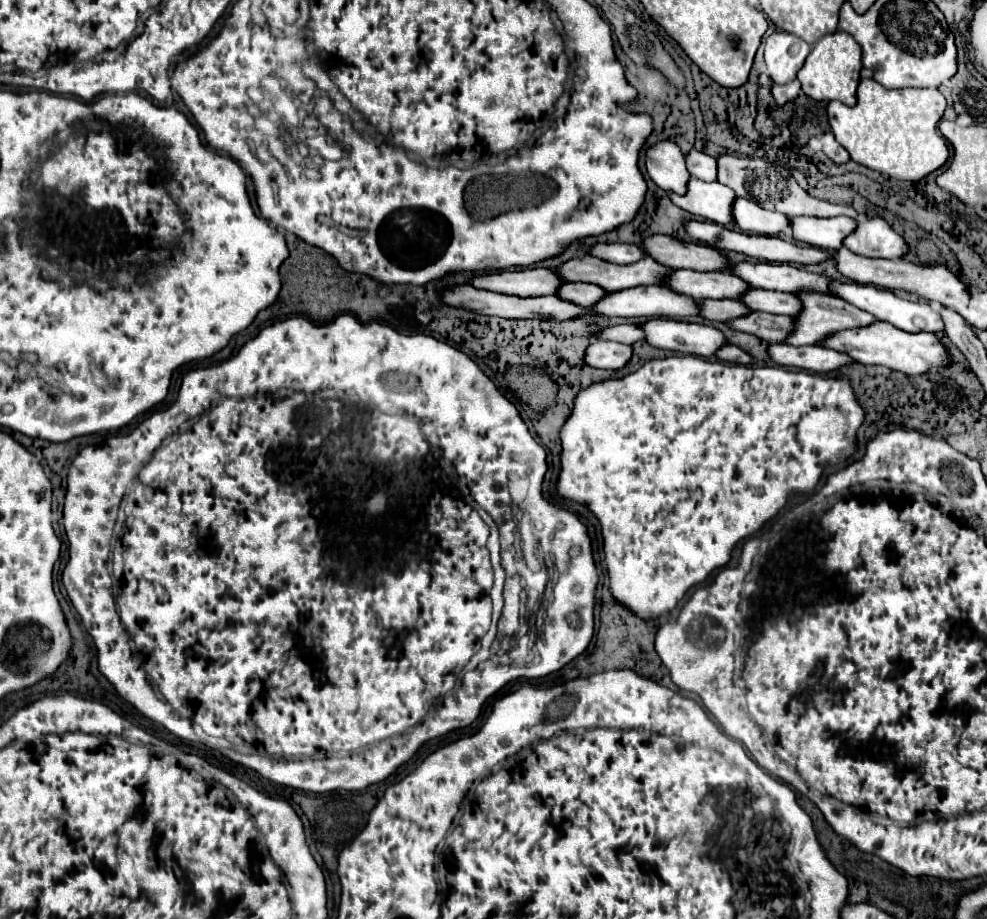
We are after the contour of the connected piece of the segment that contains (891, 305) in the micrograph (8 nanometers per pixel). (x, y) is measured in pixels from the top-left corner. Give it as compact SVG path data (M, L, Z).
M832 280L828 290L832 294L836 294L838 298L850 302L852 306L872 314L876 320L890 322L892 326L896 326L900 330L908 330L908 332L942 332L944 330L942 318L932 306L928 306L924 302L910 302L910 300L898 298L892 290L884 290L884 288L876 288L876 286L864 286L864 284L854 284L854 282L838 282L838 280Z

